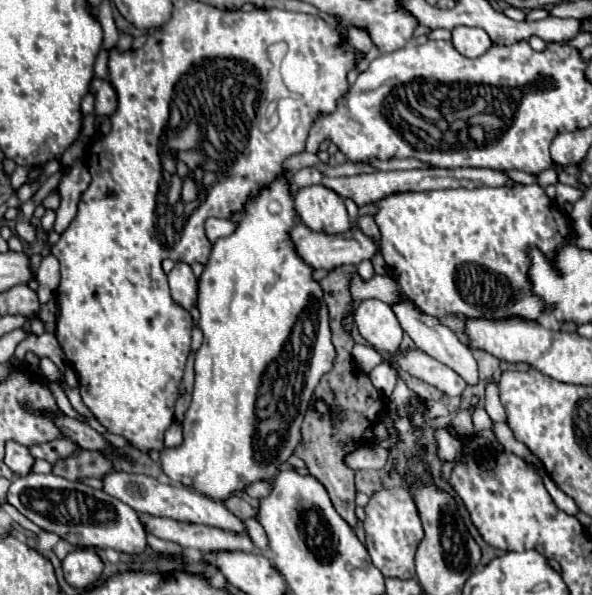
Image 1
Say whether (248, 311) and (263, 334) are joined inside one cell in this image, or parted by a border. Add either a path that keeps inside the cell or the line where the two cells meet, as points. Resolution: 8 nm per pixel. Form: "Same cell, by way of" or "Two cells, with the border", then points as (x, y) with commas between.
Same cell, by way of (255, 322)

